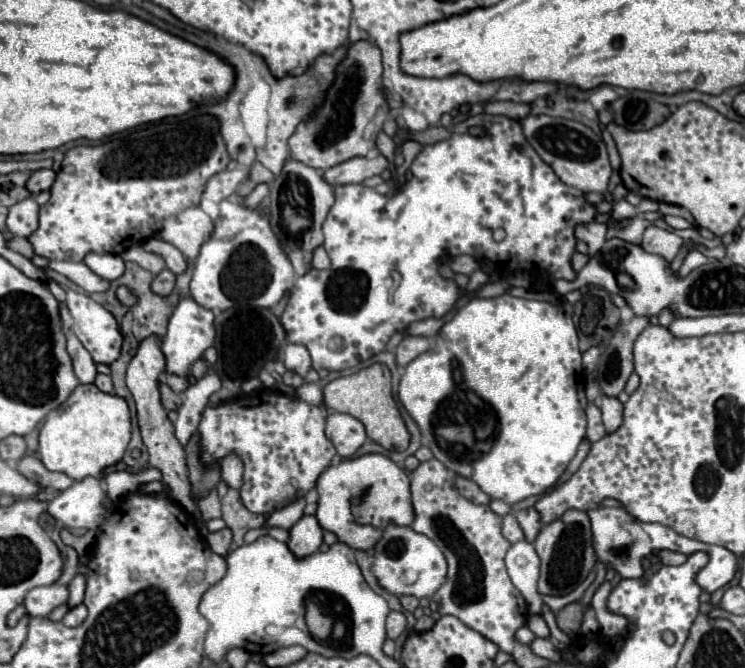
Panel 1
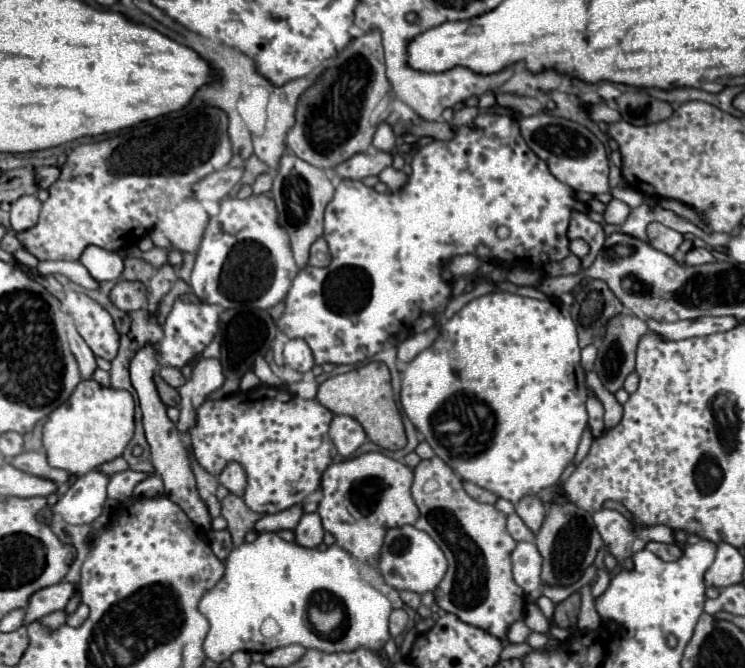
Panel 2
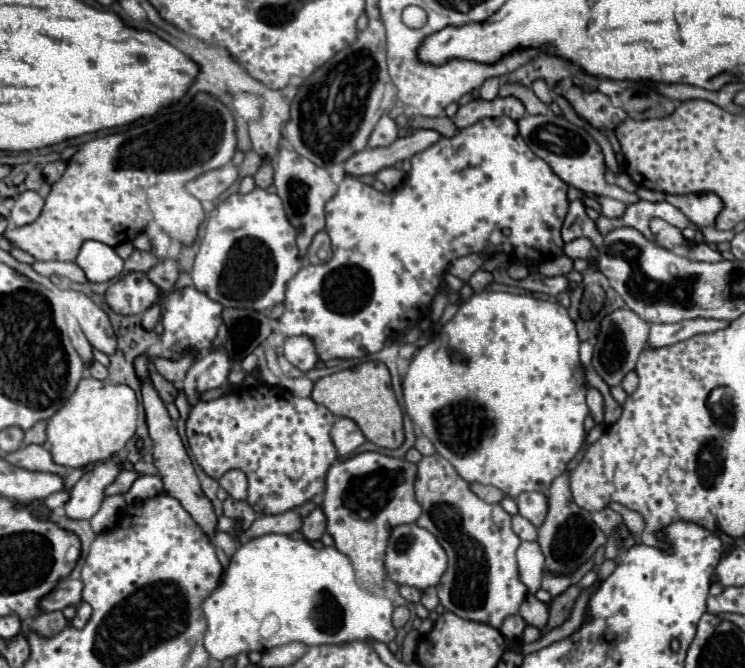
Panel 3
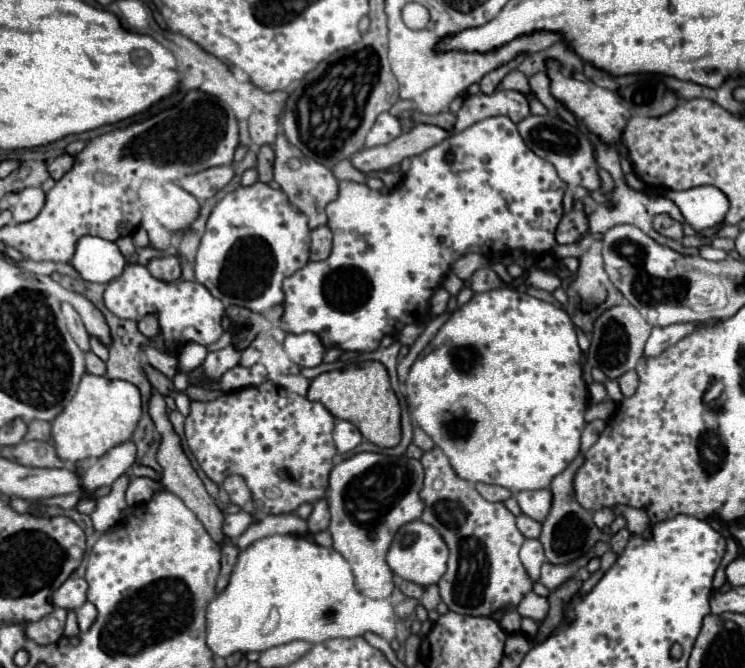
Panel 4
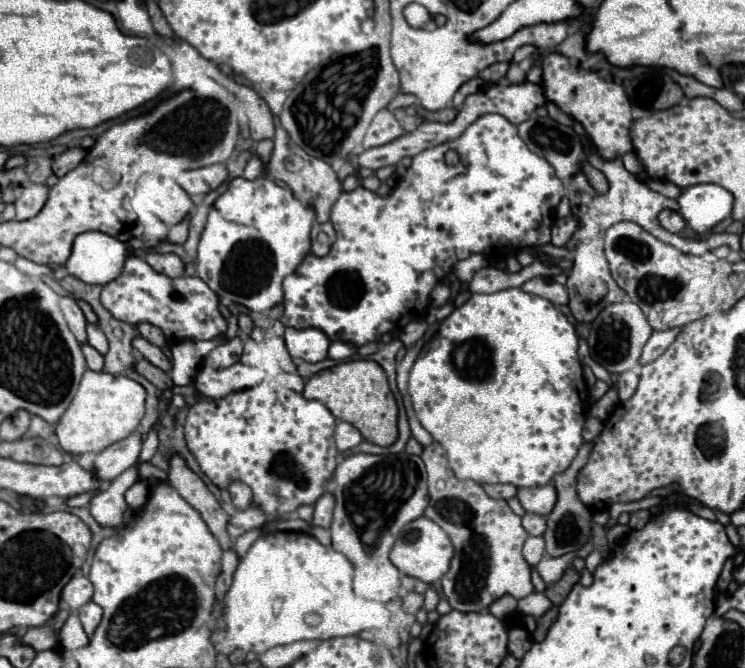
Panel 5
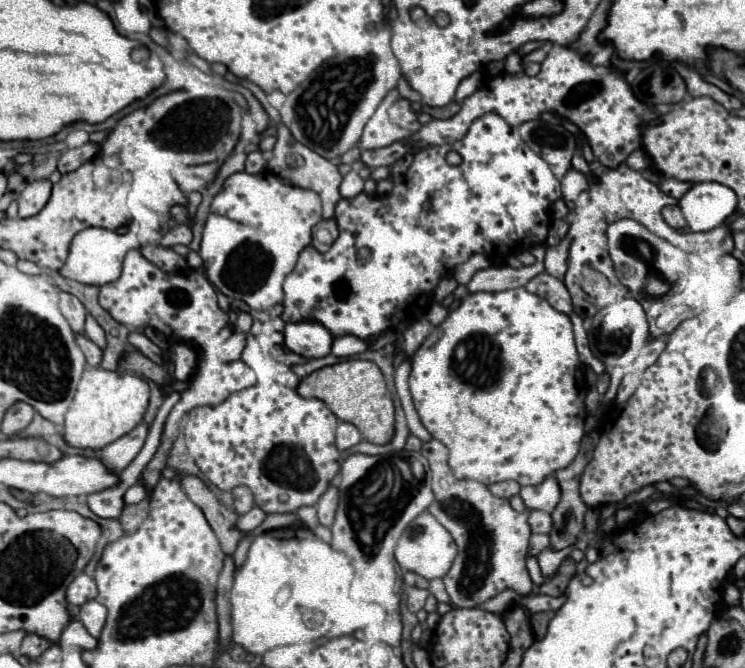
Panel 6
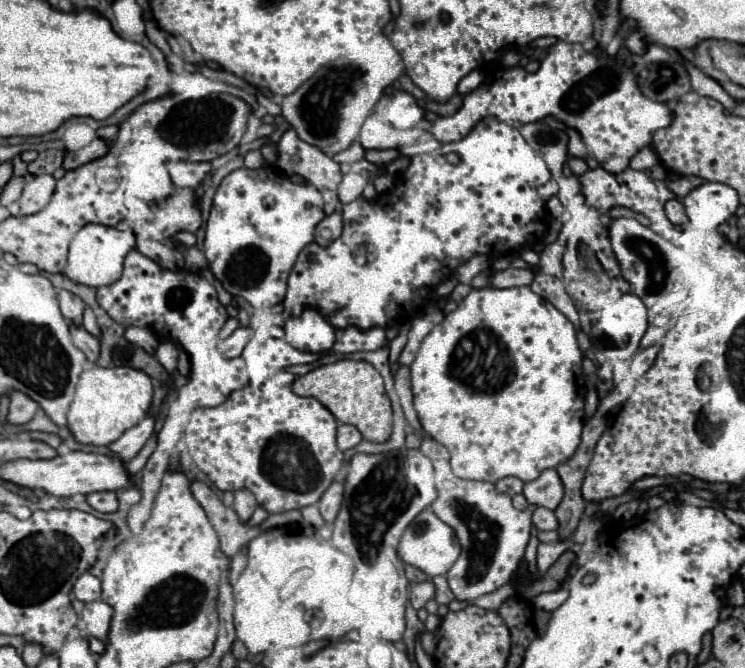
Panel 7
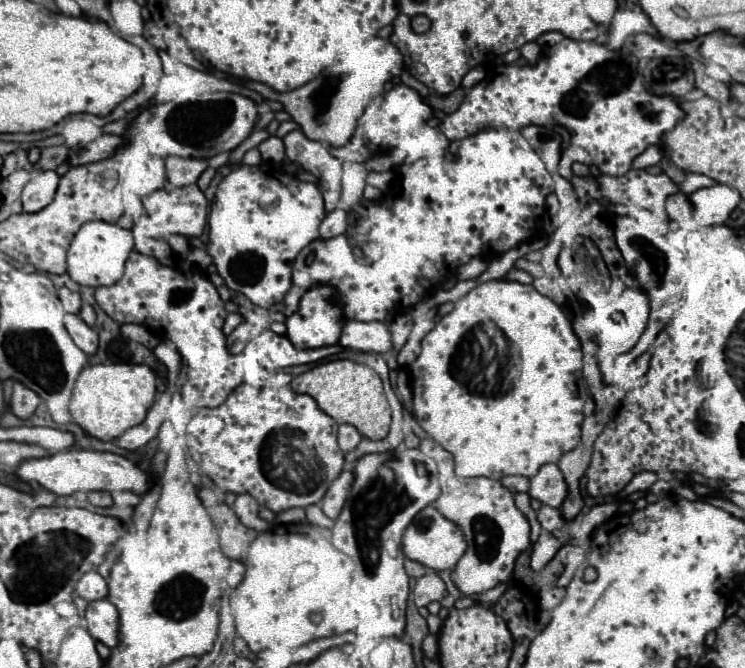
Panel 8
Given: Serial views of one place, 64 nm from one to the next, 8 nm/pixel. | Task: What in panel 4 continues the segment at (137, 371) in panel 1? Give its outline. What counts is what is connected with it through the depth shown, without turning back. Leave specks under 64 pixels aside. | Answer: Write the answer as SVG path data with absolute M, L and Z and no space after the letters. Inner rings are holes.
M158 392L152 394L152 400L150 400L150 404L148 404L148 410L150 410L150 416L152 416L152 420L154 420L160 436L162 436L162 442L160 442L160 448L158 448L158 462L160 462L160 466L162 466L162 486L164 486L166 490L174 492L174 494L198 516L198 520L204 524L204 528L208 530L208 534L210 534L218 544L224 544L224 540L226 540L226 536L224 536L224 532L222 532L224 514L222 514L222 510L216 506L214 498L206 492L202 480L200 480L198 474L194 472L194 468L192 468L190 460L186 458L186 454L182 452L180 438L178 438L178 434L172 430L172 424L170 424L168 416L166 416L164 398L162 398Z

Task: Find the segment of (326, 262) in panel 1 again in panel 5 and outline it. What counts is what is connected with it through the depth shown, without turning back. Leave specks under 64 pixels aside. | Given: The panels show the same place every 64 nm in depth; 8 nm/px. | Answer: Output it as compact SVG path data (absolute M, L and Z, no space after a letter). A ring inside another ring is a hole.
M330 222L326 224L314 224L312 226L312 254L326 256L336 240L336 232Z

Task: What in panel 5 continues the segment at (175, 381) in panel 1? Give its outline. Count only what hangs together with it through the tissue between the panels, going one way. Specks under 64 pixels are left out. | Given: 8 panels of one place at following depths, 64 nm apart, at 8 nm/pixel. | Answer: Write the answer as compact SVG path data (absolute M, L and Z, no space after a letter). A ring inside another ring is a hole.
M136 336L136 338L132 340L132 346L134 346L136 350L140 350L142 356L144 356L146 360L150 360L154 366L158 366L158 368L164 370L164 372L170 372L172 364L170 364L170 360L164 356L164 352L162 352L158 346L150 344L150 342L148 342L146 338L142 338L142 336Z

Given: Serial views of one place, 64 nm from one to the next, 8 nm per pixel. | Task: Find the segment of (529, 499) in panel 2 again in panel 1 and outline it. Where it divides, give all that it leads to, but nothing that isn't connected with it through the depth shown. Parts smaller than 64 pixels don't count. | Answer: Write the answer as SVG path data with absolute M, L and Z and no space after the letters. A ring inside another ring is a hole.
M528 508L528 510L516 510L514 512L524 534L526 534L526 540L532 542L536 538L536 534L540 532L542 528L542 520L540 520L540 514L536 512L536 508Z

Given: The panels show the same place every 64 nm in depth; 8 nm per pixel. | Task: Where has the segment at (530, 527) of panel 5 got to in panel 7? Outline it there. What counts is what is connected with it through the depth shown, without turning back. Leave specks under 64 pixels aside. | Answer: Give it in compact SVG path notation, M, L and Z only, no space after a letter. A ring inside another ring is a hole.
M536 508L532 514L532 522L538 530L556 530L558 528L558 518L548 508Z

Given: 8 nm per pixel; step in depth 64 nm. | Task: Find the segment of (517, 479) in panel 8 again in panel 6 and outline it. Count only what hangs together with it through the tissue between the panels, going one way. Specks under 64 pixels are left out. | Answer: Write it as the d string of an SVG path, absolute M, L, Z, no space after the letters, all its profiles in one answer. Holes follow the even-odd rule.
M506 480L506 482L496 482L490 486L490 492L494 496L502 496L502 498L510 498L516 496L520 492L520 484L514 480Z

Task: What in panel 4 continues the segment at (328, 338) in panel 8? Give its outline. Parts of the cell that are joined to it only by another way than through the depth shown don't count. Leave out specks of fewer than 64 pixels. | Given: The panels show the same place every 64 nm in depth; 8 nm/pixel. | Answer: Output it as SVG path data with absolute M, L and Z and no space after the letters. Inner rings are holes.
M304 332L304 334L286 334L284 338L284 350L292 362L298 366L310 368L318 366L324 358L326 346L322 344L322 338L314 332Z

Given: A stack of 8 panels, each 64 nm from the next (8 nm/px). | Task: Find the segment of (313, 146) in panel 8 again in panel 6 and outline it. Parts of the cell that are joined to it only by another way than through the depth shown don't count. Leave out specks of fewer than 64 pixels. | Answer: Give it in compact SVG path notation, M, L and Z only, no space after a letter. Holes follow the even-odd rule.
M278 124L278 130L276 130L276 146L272 150L272 158L268 162L268 166L284 180L290 180L292 184L300 186L300 188L310 188L314 192L320 194L322 198L322 206L324 206L324 212L322 212L322 218L328 220L334 216L334 208L340 200L340 192L338 192L338 186L342 182L342 176L338 172L338 166L332 164L330 160L318 156L318 152L310 152L310 148L306 148L304 144L298 144L294 140L294 136L290 136L290 130L284 126L284 124Z

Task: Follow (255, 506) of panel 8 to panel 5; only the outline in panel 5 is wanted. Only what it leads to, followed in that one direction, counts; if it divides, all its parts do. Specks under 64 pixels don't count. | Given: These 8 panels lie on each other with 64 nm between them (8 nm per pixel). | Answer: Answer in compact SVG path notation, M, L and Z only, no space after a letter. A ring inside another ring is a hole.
M234 482L234 484L228 488L228 492L232 494L232 504L234 504L238 510L250 508L250 504L252 504L252 490L250 490L246 484Z

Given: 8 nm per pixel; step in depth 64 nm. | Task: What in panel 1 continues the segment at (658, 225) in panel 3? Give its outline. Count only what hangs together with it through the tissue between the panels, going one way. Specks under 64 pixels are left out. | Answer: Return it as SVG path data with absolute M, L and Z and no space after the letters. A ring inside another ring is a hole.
M648 226L646 232L644 232L644 240L642 240L640 246L644 250L648 250L652 254L660 254L668 262L672 262L682 244L684 244L684 240L680 236L676 236L674 232L658 228L658 226Z

